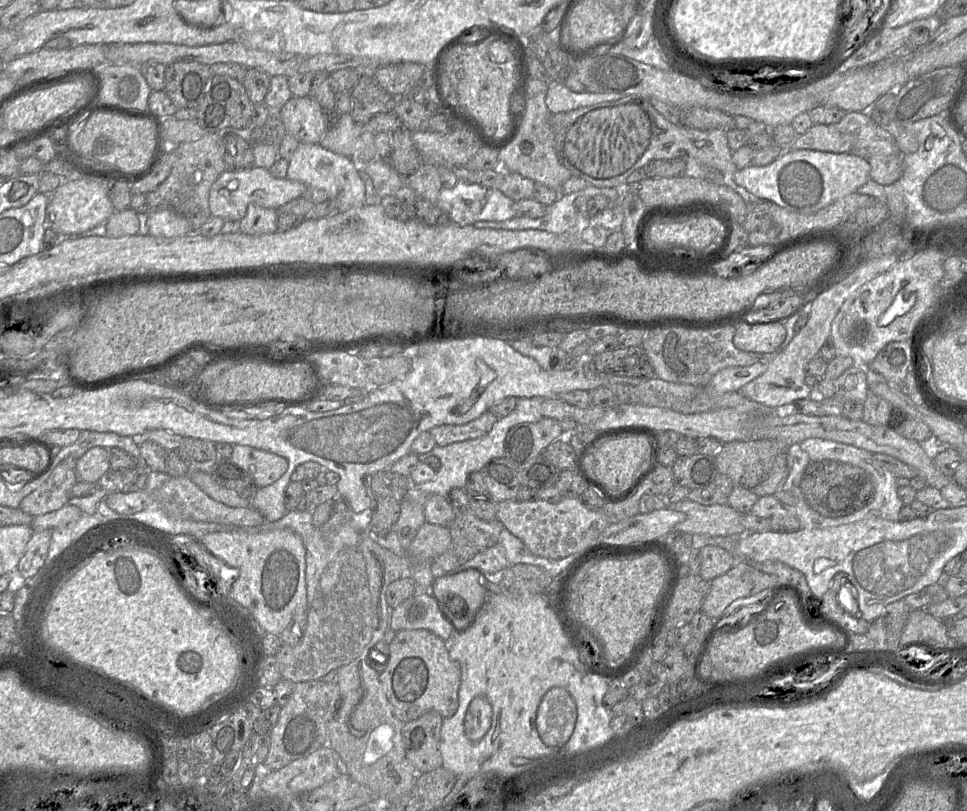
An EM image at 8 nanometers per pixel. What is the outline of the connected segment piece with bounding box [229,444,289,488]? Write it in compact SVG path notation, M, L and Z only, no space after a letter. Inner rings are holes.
M237 444L234 446L234 453L229 459L246 471L258 488L274 484L288 469L288 460L283 456L248 445Z

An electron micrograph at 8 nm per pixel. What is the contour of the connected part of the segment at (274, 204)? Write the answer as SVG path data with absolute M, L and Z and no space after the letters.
M254 166L243 171L225 170L210 188L209 207L213 217L240 222L249 204L278 210L288 202L306 196L308 190L308 186L300 181L274 177L269 169Z

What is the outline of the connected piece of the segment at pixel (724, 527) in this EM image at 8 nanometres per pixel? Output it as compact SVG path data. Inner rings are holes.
M689 499L669 506L684 513L686 519L671 531L683 531L696 537L744 535L742 514L728 504L702 505Z

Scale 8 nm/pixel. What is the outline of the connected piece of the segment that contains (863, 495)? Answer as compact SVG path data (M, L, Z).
M824 459L809 461L800 481L806 503L824 517L838 518L853 514L874 499L874 479L866 470L844 462Z

